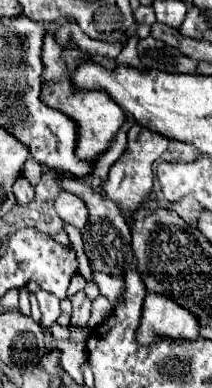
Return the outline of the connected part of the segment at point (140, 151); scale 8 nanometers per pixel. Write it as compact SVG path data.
M134 124L128 132L128 144L122 156L110 166L110 172L104 184L106 196L112 202L116 202L120 208L124 208L124 212L132 212L132 208L140 208L140 204L144 204L144 200L152 192L152 164L156 158L160 158L166 152L166 148L168 148L168 138L156 136L154 132L148 132L146 128L140 128L138 124Z

